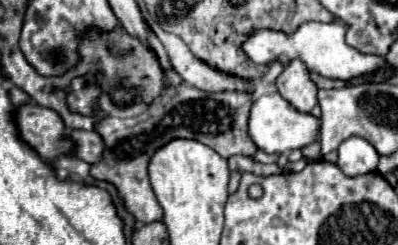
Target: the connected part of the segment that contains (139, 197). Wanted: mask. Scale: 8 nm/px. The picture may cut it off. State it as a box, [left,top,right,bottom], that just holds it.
[90,85,258,223]

